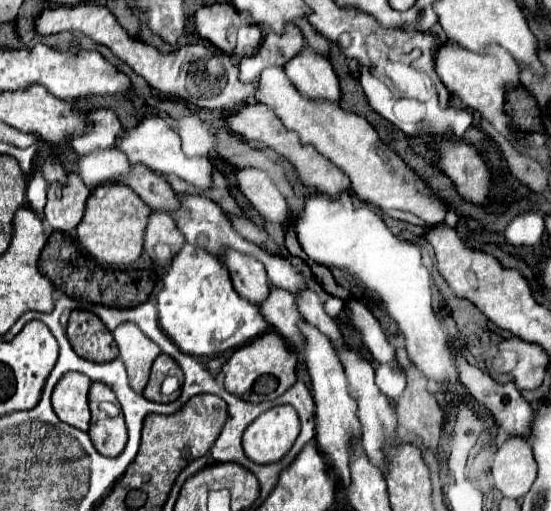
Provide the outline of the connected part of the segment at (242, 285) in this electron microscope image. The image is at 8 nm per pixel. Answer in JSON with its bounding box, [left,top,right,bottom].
[224,250,270,304]

